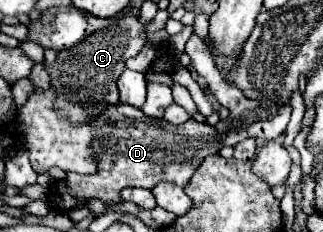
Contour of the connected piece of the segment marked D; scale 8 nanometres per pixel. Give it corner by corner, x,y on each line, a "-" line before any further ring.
191,36
187,46
185,46
185,52
189,54
189,58
193,60
193,66
197,70
197,74
201,74
207,84
209,84
209,90
213,92
213,96
219,98
219,104
221,106
227,106
229,108
229,118
227,120
219,120
217,126
209,126
209,124
199,124
199,122
185,122
181,126
173,126
169,124
167,120
163,118
151,118
151,116
145,116
139,108
131,108
129,104
117,104
117,106
111,106
107,108
103,114
99,114
95,120
93,120
93,140
91,140
91,146
95,150
95,156
97,156
97,172
87,176
87,174
67,174
65,180
59,180
57,182
57,188
55,188
55,182
49,184
47,188
47,202
49,202
49,208
55,212
69,212
77,206
85,206
87,200
101,200
105,204
111,204
111,202
119,202
119,192
127,186
139,186
139,188
147,188
151,190
153,186
157,186
159,182
173,182
181,188
185,188
193,176
193,172
199,168
199,164
211,156
211,154
217,154
221,150
221,146
235,146
237,142
245,140
245,138
261,138
261,140
275,140
279,138
281,134
285,134
287,130
287,124
289,124
289,118
291,118
291,104
289,100
287,102
265,102
265,100
251,100
251,98
245,98
243,92
237,88
237,86
231,86
223,76
221,72
215,68
215,62
213,62
213,56
205,44
205,40
197,38
197,36

